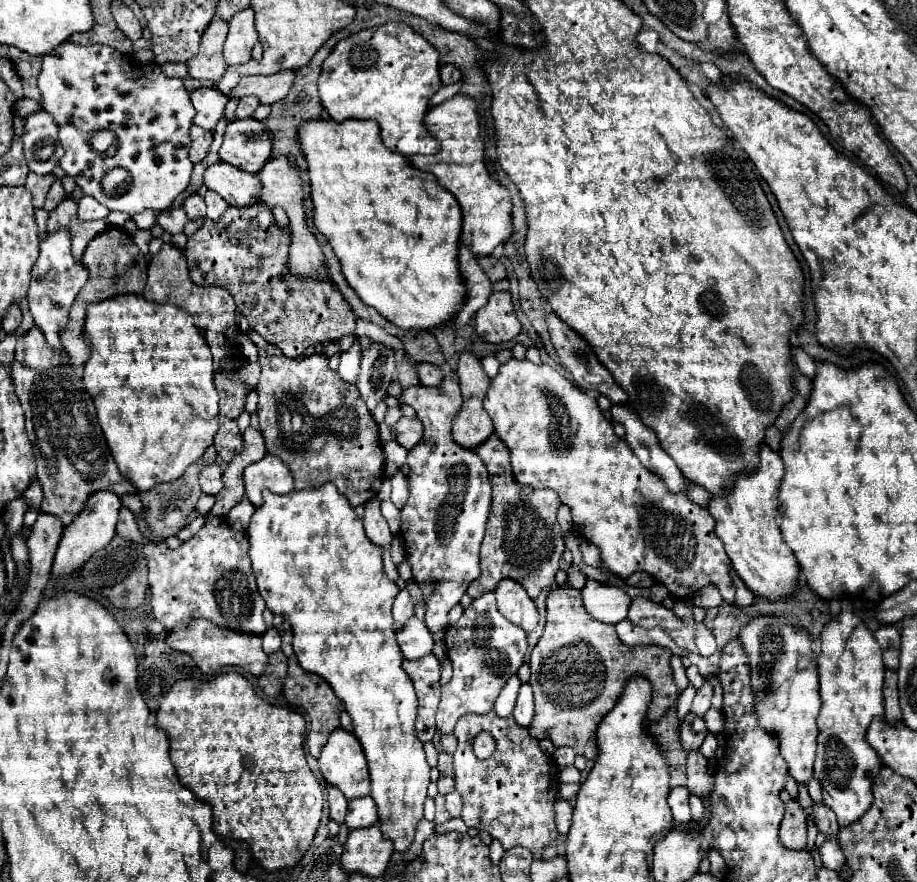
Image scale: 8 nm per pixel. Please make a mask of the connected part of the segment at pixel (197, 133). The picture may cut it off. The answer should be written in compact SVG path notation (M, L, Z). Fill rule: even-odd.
M193 125L191 127L191 141L193 141L193 145L191 145L191 151L189 151L189 159L191 159L191 163L197 165L207 157L207 151L211 147L213 135L209 131Z

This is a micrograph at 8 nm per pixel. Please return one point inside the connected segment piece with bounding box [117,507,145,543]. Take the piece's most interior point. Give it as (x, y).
(127, 527)

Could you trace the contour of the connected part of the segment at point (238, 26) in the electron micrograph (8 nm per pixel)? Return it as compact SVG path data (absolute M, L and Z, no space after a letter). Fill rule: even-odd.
M241 11L229 21L229 35L225 39L225 61L229 65L247 63L251 49L257 43L257 31L253 23L253 11Z

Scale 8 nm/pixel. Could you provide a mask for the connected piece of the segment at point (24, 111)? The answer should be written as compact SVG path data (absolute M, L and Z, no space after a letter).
M21 99L15 103L15 115L19 113L19 117L27 117L27 115L33 115L35 111L41 111L41 103L39 101L33 101L33 99Z

